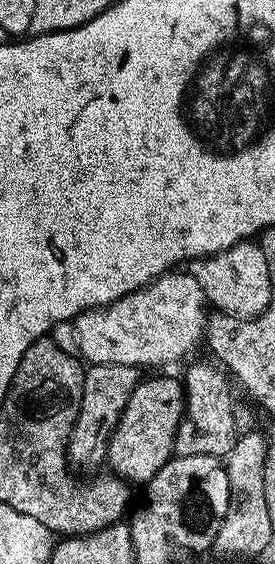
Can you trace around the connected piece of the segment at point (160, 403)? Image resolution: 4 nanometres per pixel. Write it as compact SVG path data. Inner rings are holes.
M174 378L139 381L110 436L110 445L106 448L109 469L130 484L150 482L174 454L174 437L182 423L185 404L184 386L179 379L178 382Z

